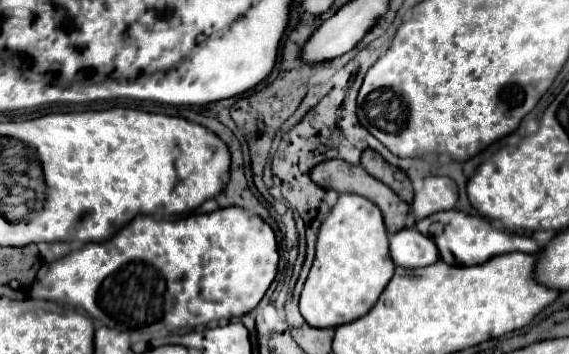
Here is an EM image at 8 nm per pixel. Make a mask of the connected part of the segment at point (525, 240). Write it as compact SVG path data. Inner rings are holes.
M442 212L442 214L432 214L430 218L424 218L416 224L416 228L432 238L440 250L440 258L444 262L450 262L452 266L478 266L484 264L486 260L498 256L498 254L508 254L508 252L526 252L526 254L538 254L542 250L542 244L538 244L530 236L518 236L518 234L508 234L504 230L496 230L488 220L480 216L470 216L464 212Z

